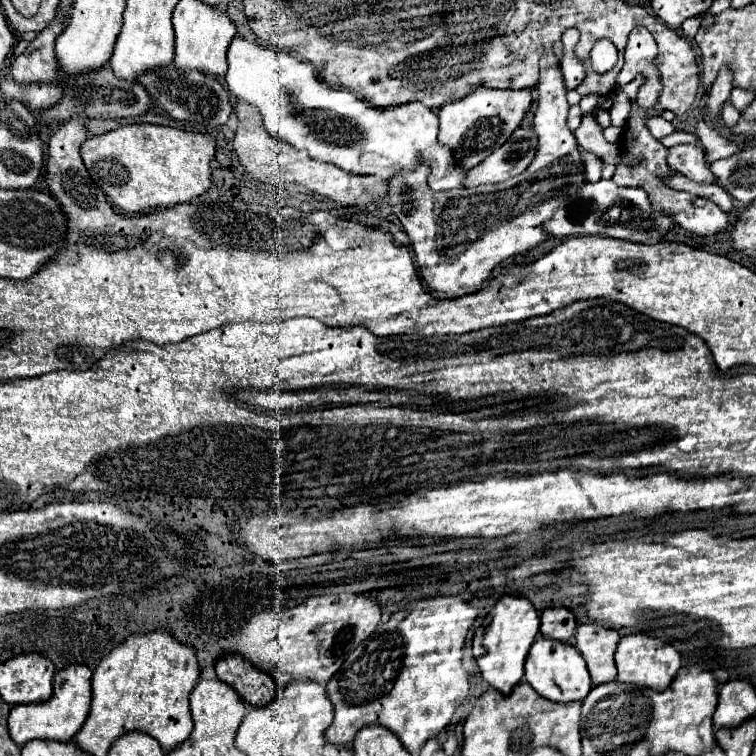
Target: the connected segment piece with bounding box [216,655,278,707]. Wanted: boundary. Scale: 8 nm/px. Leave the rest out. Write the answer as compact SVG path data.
M238 655L220 659L216 663L216 675L220 681L230 685L250 707L268 705L278 695L274 679L268 673L258 671Z

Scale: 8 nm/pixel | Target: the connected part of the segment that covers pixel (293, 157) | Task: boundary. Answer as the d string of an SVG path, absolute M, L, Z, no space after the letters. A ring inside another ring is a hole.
M234 99L232 105L234 105L238 121L240 121L238 129L236 129L236 137L234 137L234 151L240 159L240 163L246 167L246 171L250 171L256 179L270 183L274 187L282 187L288 183L300 183L314 193L330 197L332 201L336 201L342 207L364 205L364 203L370 203L370 201L386 195L386 181L376 179L376 177L352 175L352 173L338 169L332 163L314 161L308 157L306 151L296 151L292 145L288 145L284 141L276 141L274 137L270 137L264 129L264 123L262 123L258 109L254 109L252 105L238 101L238 99Z

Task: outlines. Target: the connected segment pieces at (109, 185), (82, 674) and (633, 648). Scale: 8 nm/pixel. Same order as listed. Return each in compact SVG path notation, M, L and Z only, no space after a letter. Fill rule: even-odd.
M126 125L104 135L88 137L82 143L82 159L94 182L126 213L150 213L158 209L170 209L178 203L188 203L194 197L206 193L212 185L210 161L216 155L216 139L202 133L188 133L182 129L162 125Z
M70 665L54 675L54 695L44 703L30 703L30 705L14 705L8 717L8 731L16 745L26 745L28 741L60 741L68 743L74 739L78 729L88 717L90 701L92 701L92 687L90 687L92 671L86 665Z
M628 635L620 639L620 645L616 649L616 667L618 667L618 681L620 683L628 683L628 685L642 685L642 687L650 687L654 691L662 691L666 689L674 675L680 671L680 653L664 643L662 639L654 639L654 637L646 637L646 635Z

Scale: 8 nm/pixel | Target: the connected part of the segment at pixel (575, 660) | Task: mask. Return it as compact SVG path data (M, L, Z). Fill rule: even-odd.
M538 637L528 653L526 659L526 673L524 679L530 683L530 687L554 701L554 703L572 703L572 701L582 701L586 693L592 689L590 685L590 675L586 669L586 663L582 655L578 653L576 647L572 647L568 641L550 641L546 637Z

